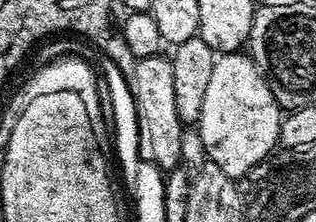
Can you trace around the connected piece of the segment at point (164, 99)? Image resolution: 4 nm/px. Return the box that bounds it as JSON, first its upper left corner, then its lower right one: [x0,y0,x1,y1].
[128,56,184,171]

